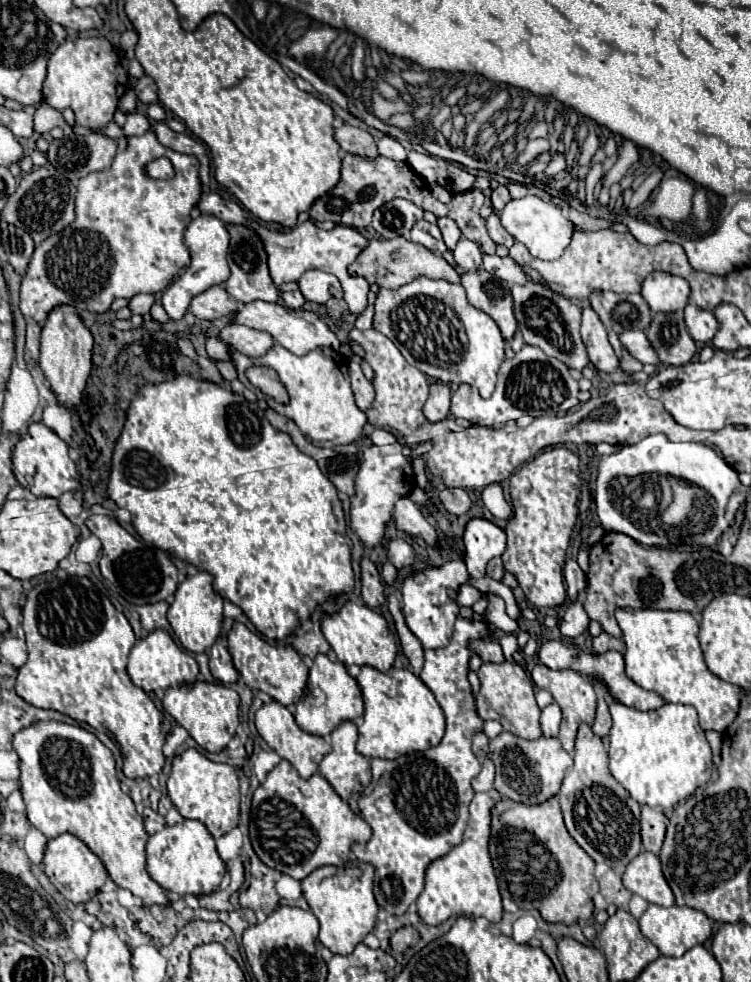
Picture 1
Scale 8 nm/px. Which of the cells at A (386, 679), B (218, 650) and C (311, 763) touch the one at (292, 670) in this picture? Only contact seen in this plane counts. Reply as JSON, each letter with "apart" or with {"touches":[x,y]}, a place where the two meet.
{"A":"apart","B":{"touches":[232,661]},"C":{"touches":[280,703]}}

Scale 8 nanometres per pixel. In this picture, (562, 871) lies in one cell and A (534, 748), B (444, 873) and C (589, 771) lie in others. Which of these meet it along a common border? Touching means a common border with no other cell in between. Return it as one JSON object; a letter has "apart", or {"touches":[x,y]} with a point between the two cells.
{"A":{"touches":[528,805]},"B":{"touches":[489,838]},"C":{"touches":[569,832]}}

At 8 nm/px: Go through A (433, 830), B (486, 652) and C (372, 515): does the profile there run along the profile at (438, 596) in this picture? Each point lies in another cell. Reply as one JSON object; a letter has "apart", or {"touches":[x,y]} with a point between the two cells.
{"A":{"touches":[447,642]},"B":"apart","C":"apart"}

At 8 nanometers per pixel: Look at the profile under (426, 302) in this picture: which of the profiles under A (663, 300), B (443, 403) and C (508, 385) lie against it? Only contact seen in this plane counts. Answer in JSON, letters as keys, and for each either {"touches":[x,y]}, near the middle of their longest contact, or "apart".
{"A":"apart","B":{"touches":[440,381]},"C":{"touches":[478,389]}}

